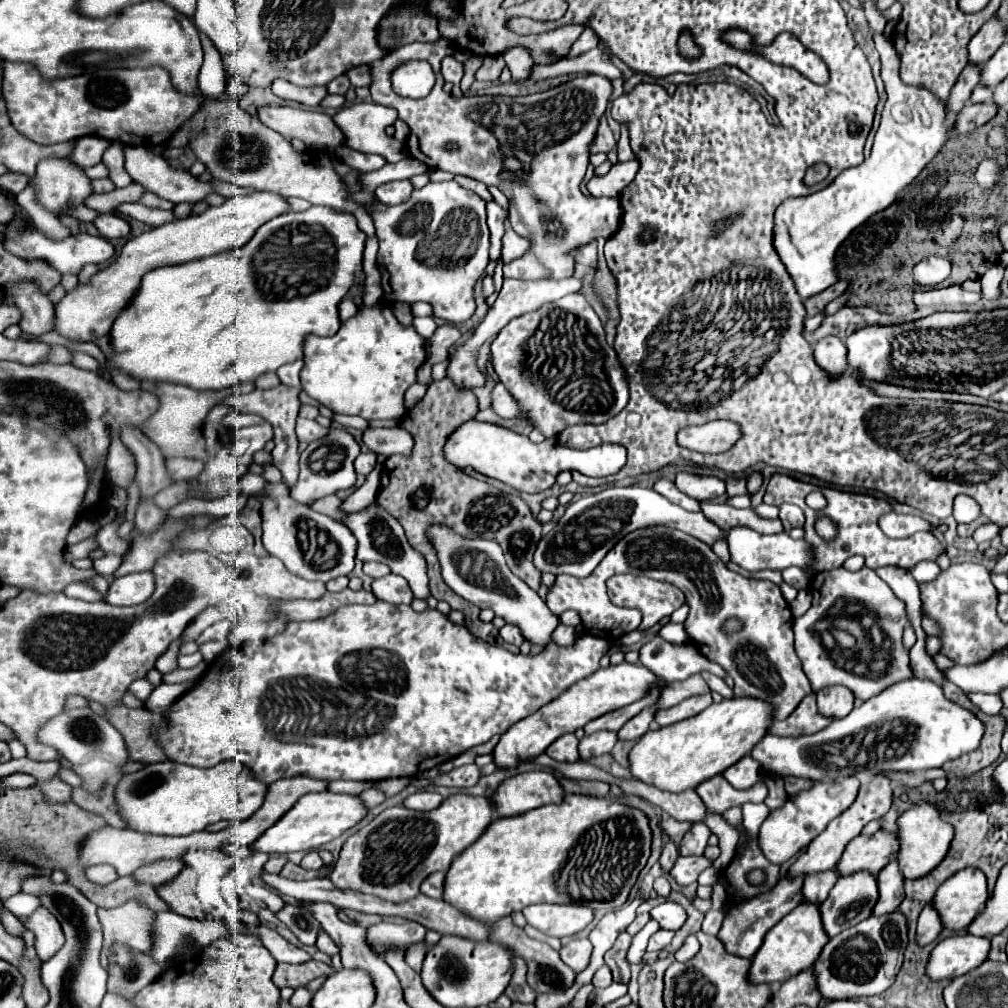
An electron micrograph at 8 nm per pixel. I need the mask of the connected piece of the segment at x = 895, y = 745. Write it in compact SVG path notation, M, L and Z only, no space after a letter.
M914 677L884 689L878 697L864 701L818 733L798 737L770 735L754 749L752 757L766 775L792 775L818 783L826 777L852 777L860 771L910 773L942 767L946 761L978 747L982 733L984 725L974 713L948 701L936 683Z

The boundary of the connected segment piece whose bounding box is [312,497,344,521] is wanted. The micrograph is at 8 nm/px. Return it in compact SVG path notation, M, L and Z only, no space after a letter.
M326 497L326 501L316 501L316 503L312 505L312 509L320 511L320 513L326 513L326 515L330 515L330 517L336 517L336 521L340 521L344 513L336 509L338 505L340 505L340 499L338 499L338 497Z

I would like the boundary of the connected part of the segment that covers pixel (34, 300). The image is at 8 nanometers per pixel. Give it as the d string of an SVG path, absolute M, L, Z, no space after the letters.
M14 285L12 297L16 307L22 311L20 329L26 335L40 337L54 327L54 305L48 297L42 297L34 285Z

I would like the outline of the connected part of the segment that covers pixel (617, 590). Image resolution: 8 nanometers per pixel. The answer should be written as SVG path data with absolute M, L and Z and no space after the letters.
M634 575L610 577L608 595L614 605L632 605L642 611L642 622L637 629L640 631L649 629L664 617L670 617L684 603L684 595L678 587Z

